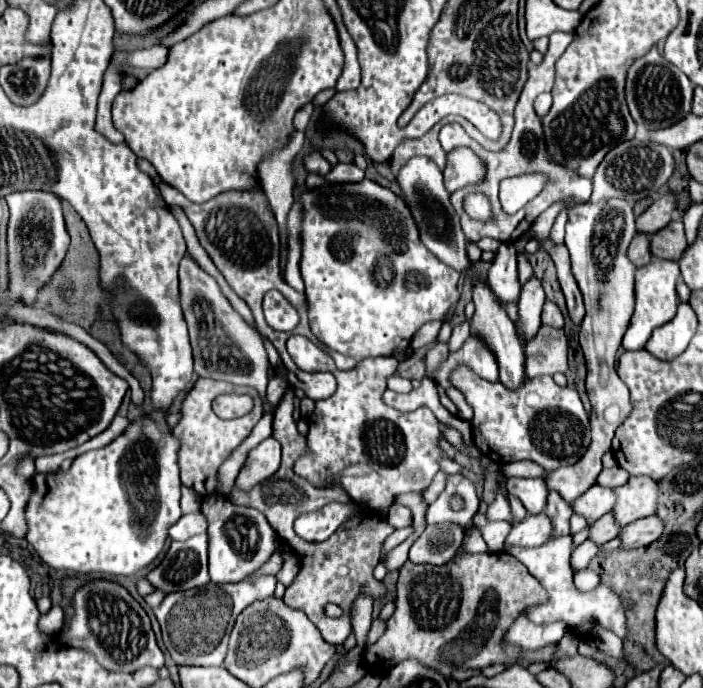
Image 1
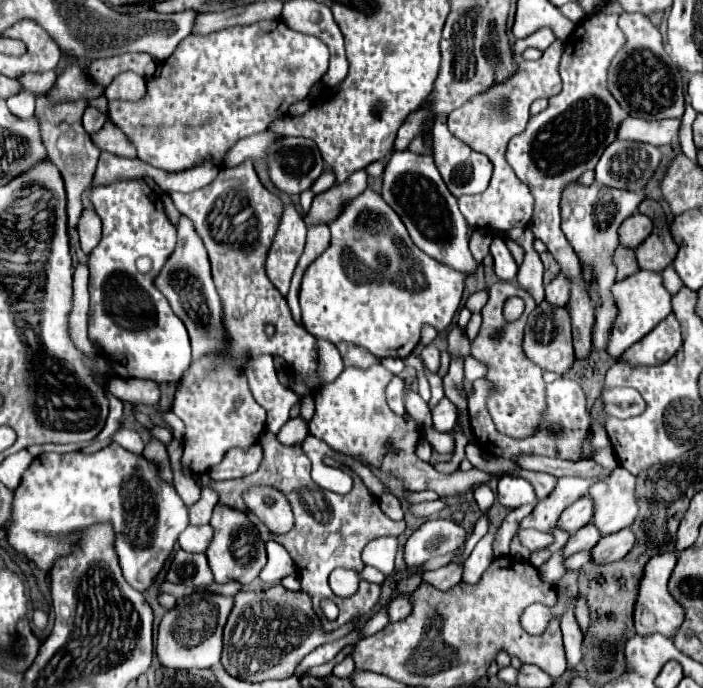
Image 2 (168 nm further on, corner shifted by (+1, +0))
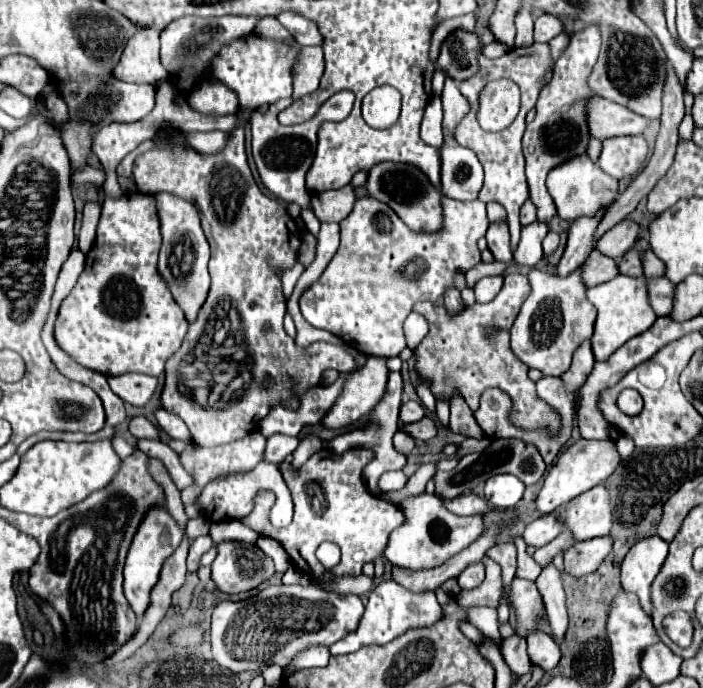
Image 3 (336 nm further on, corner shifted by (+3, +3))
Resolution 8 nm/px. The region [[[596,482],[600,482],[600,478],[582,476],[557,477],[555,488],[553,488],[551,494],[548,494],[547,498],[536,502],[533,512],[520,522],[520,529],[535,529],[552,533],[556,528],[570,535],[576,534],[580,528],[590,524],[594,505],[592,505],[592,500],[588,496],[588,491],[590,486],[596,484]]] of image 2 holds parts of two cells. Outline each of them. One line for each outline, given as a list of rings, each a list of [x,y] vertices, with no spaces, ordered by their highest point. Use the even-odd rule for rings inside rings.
[[[561,476],[557,477],[555,488],[547,498],[538,500],[529,516],[520,522],[520,529],[535,529],[552,533],[563,510],[588,495],[592,484],[600,482],[598,477]]]
[[[588,495],[583,496],[563,510],[555,528],[570,535],[576,534],[580,528],[590,524],[593,507],[591,498]]]

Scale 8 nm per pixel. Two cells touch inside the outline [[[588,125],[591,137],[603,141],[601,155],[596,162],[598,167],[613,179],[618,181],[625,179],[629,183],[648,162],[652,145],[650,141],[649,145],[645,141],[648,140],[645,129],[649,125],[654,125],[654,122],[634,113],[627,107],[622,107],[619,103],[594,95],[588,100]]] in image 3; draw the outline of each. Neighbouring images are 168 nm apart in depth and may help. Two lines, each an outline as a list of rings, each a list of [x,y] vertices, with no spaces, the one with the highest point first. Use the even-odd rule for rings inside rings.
[[[599,95],[588,100],[588,125],[591,137],[601,141],[618,136],[644,136],[645,129],[654,125],[638,113]]]
[[[618,136],[604,139],[602,142],[603,149],[596,164],[605,174],[610,175],[613,179],[618,181],[625,179],[629,183],[646,166],[646,162],[648,162],[651,154],[652,145],[650,141],[649,145],[647,145],[645,140],[648,139],[644,136]]]

